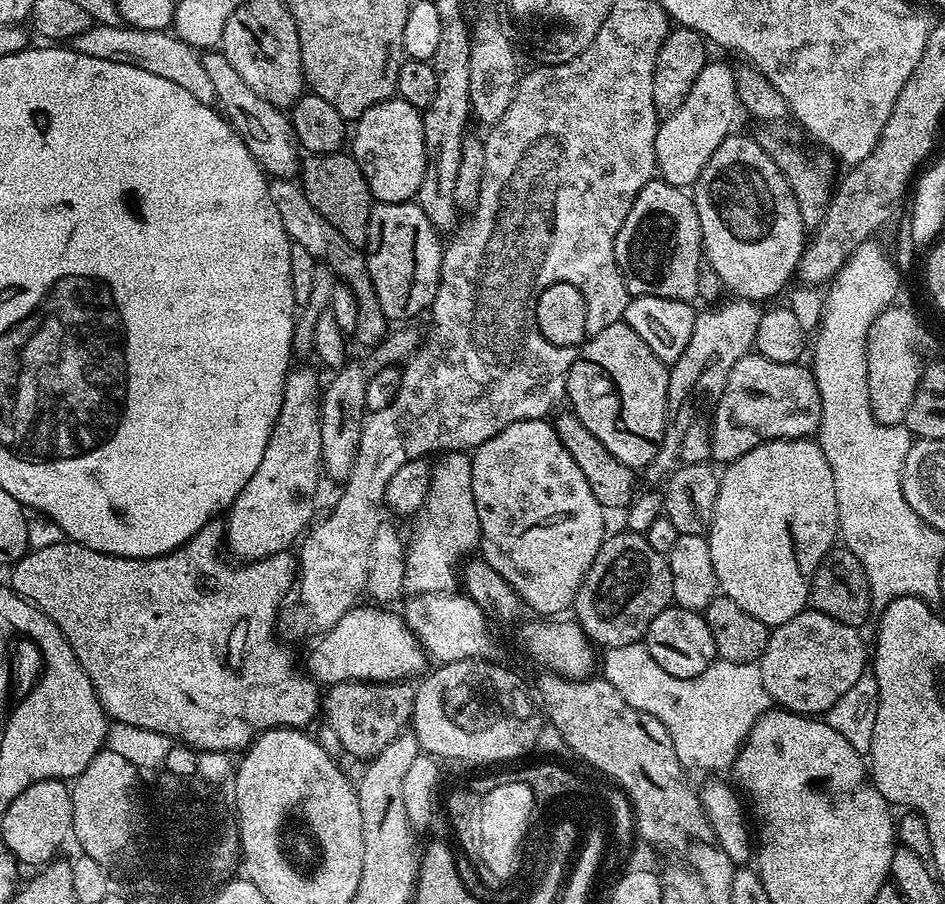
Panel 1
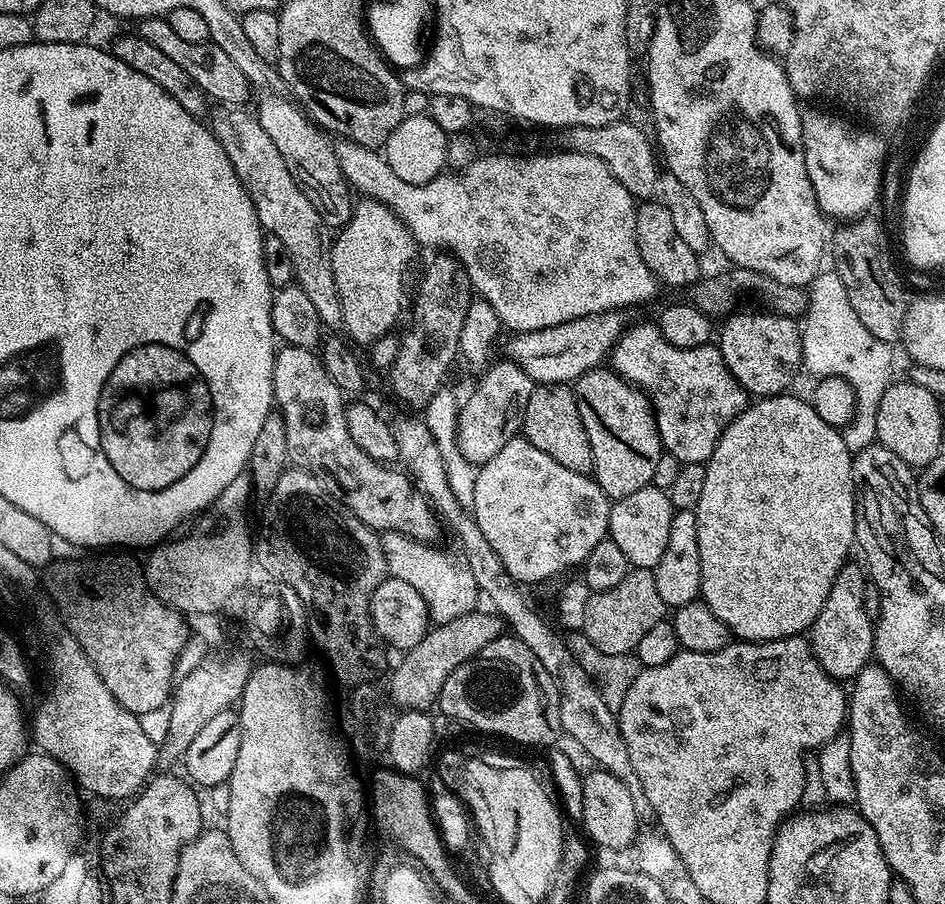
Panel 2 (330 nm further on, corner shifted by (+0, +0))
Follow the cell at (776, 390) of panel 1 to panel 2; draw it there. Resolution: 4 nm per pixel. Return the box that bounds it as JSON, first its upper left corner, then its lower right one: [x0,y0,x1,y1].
[610,323,750,465]

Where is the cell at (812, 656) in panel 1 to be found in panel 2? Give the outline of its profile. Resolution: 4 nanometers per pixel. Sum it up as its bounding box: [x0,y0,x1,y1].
[810,562,876,682]

